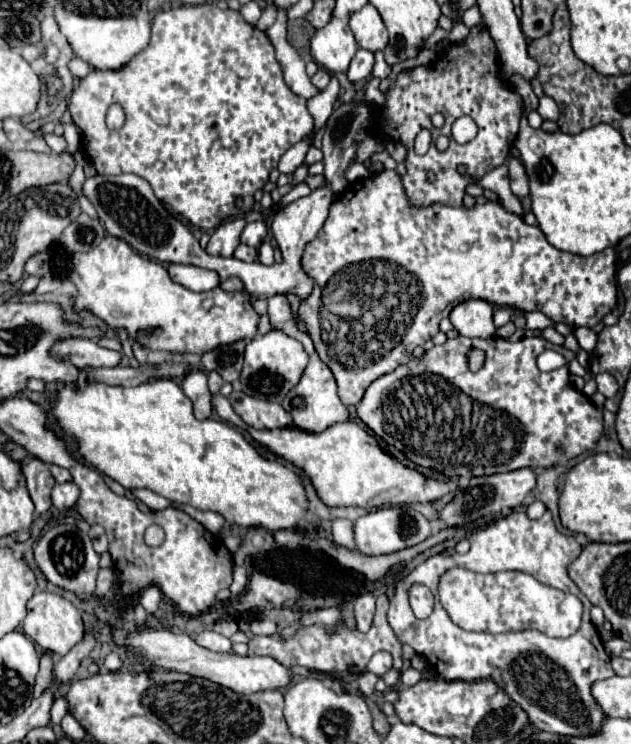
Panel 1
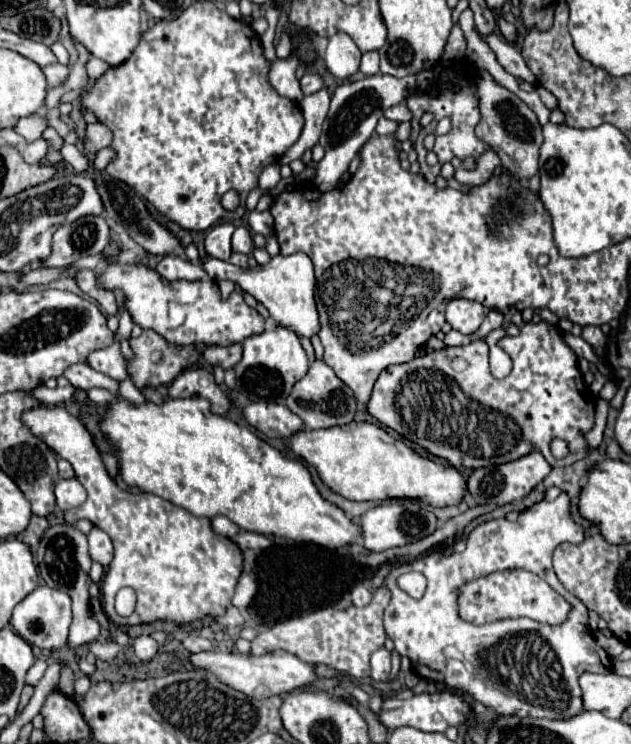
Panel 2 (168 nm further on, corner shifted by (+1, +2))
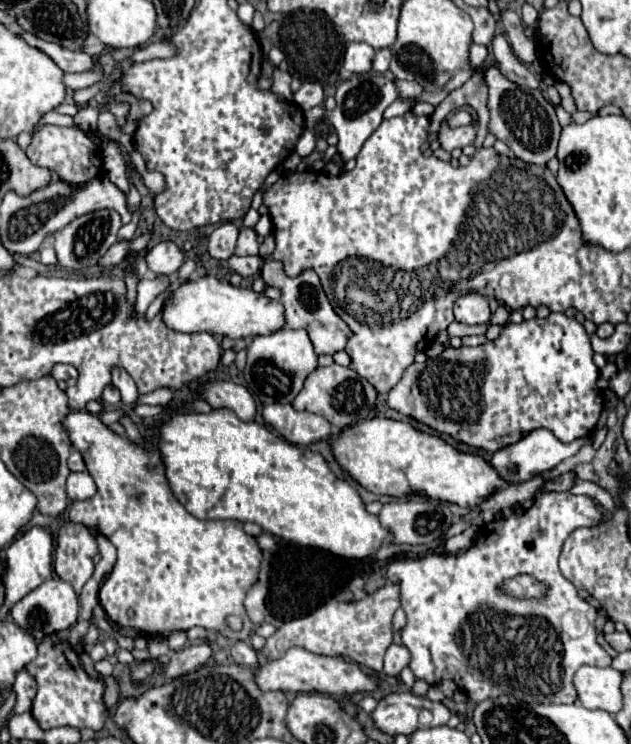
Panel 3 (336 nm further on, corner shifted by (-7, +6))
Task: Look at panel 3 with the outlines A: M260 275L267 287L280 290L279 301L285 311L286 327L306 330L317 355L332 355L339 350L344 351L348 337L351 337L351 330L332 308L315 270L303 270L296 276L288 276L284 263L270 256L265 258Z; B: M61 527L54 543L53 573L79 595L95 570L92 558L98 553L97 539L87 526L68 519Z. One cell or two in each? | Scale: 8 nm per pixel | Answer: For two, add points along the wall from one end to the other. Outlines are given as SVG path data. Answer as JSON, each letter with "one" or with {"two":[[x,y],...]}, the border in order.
{"A":"one","B":"one"}

